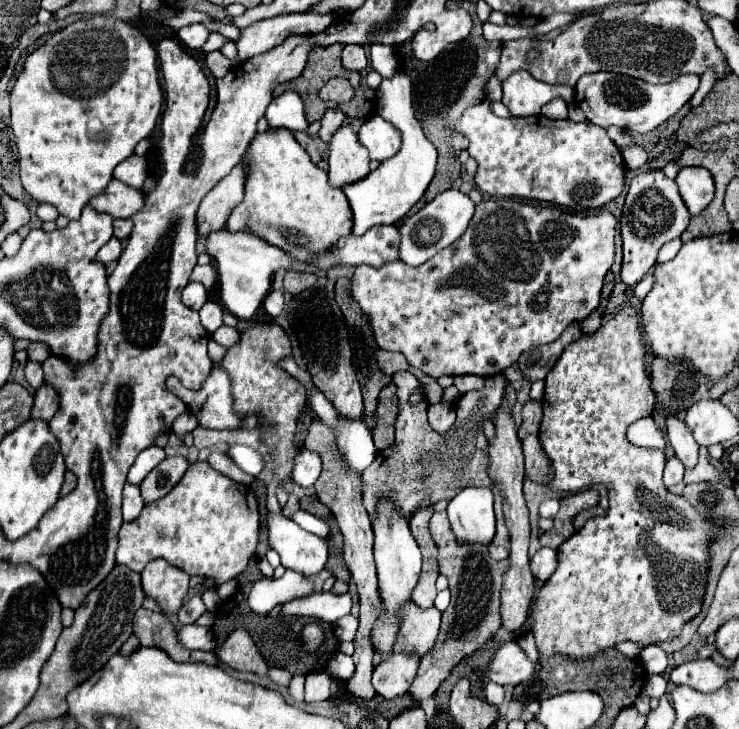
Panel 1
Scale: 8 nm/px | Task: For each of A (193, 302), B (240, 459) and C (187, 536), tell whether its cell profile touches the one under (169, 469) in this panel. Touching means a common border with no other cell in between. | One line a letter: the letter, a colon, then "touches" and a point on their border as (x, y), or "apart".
A: apart
B: apart
C: touches (171, 488)

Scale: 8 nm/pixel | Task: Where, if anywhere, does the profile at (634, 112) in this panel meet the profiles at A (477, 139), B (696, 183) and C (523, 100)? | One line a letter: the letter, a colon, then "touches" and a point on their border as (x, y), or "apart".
A: touches (595, 124)
B: apart
C: touches (574, 95)

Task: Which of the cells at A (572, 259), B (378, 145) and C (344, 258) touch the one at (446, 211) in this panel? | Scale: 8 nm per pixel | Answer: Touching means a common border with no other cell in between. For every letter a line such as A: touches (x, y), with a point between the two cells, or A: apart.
A: touches (445, 246)
B: apart
C: touches (400, 243)

